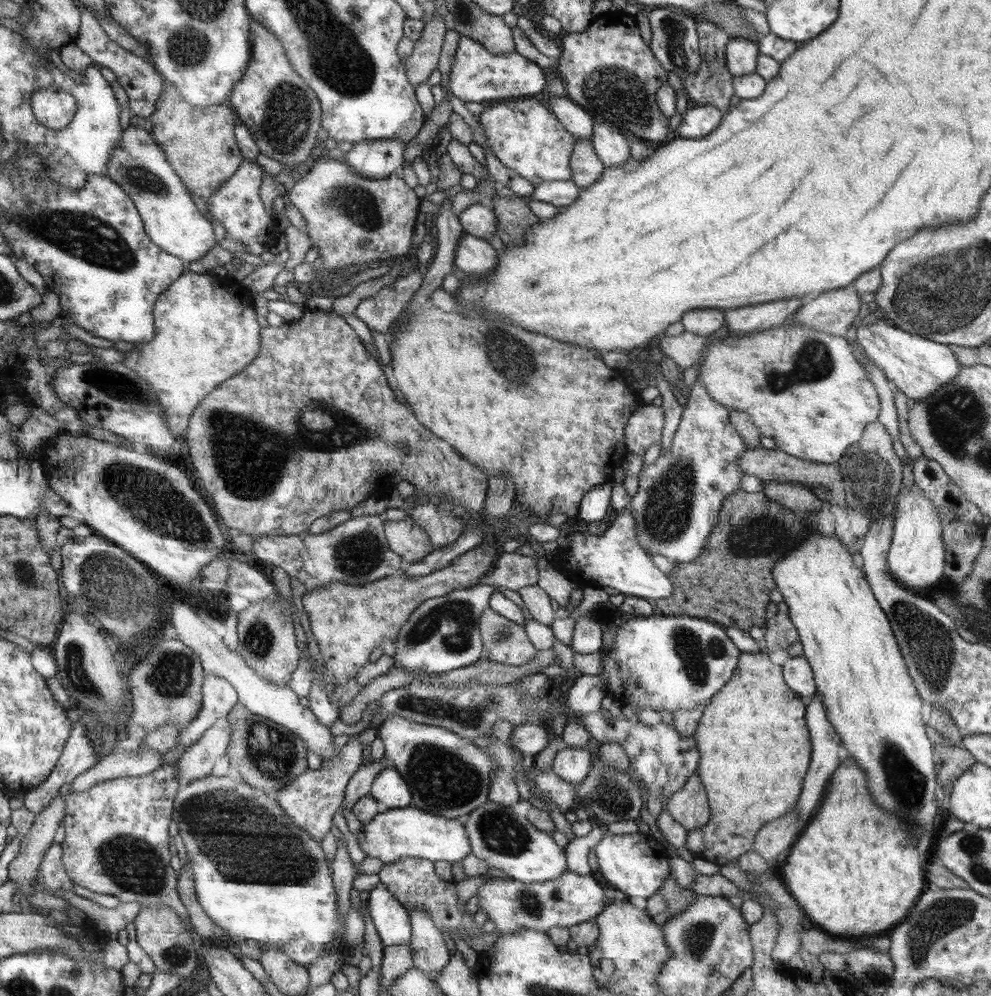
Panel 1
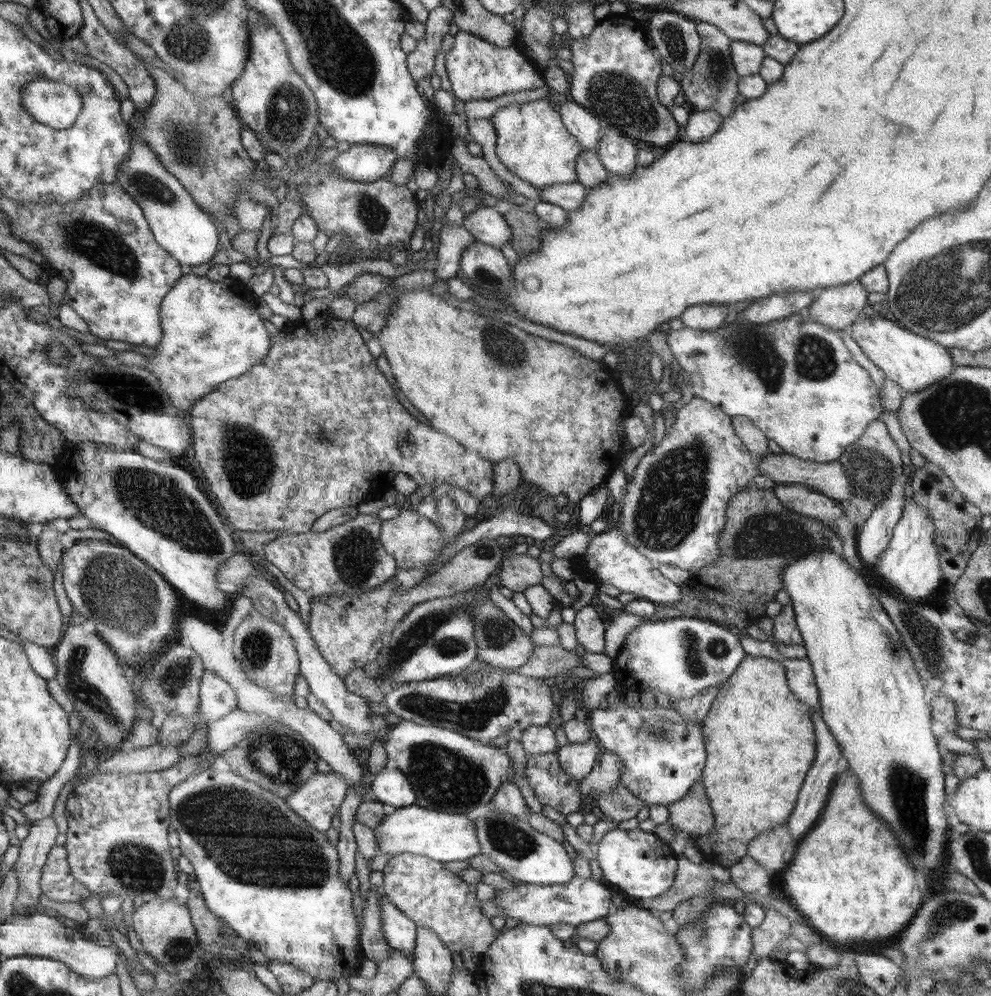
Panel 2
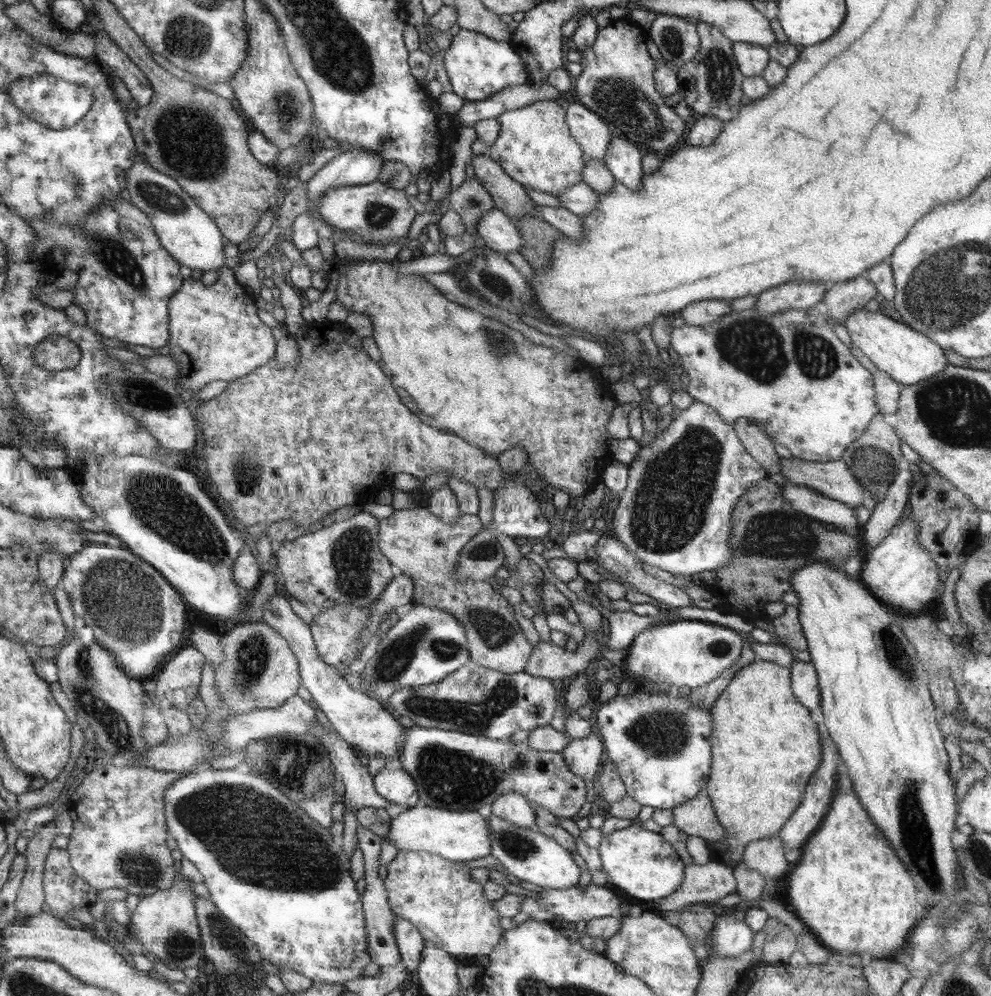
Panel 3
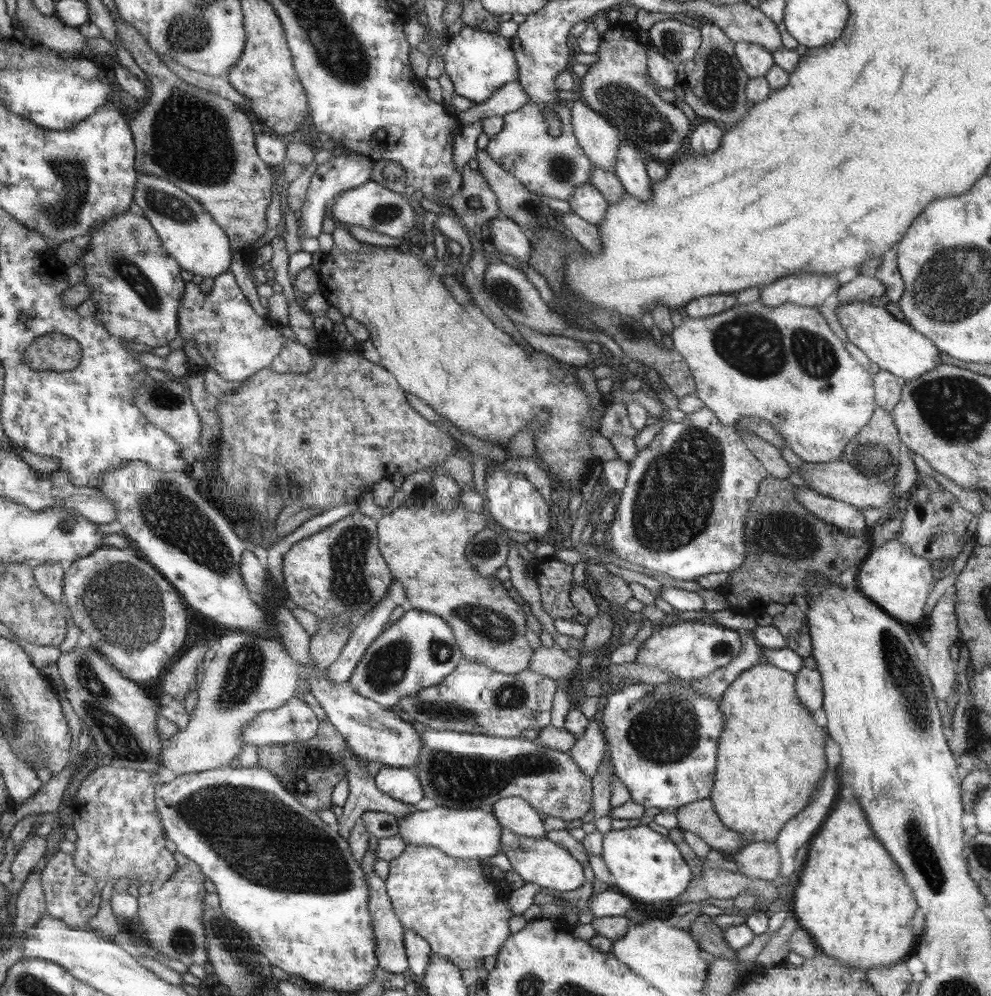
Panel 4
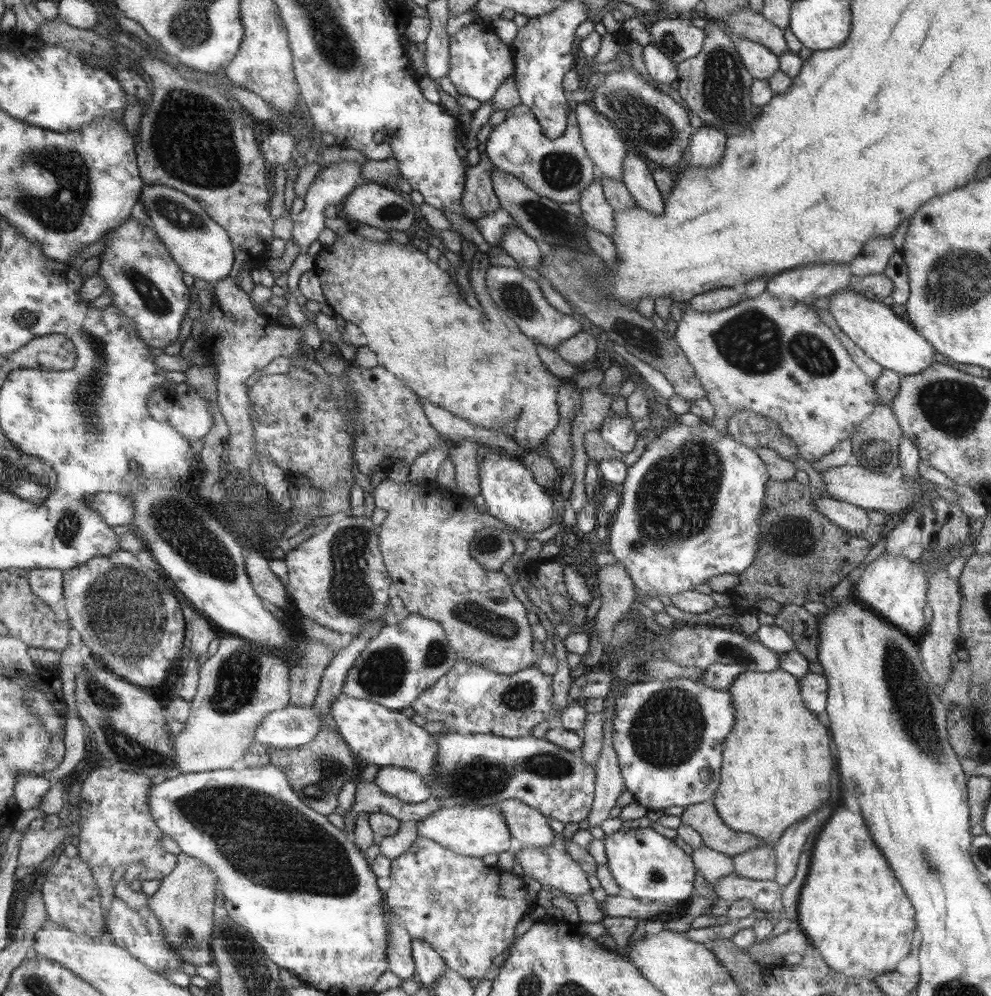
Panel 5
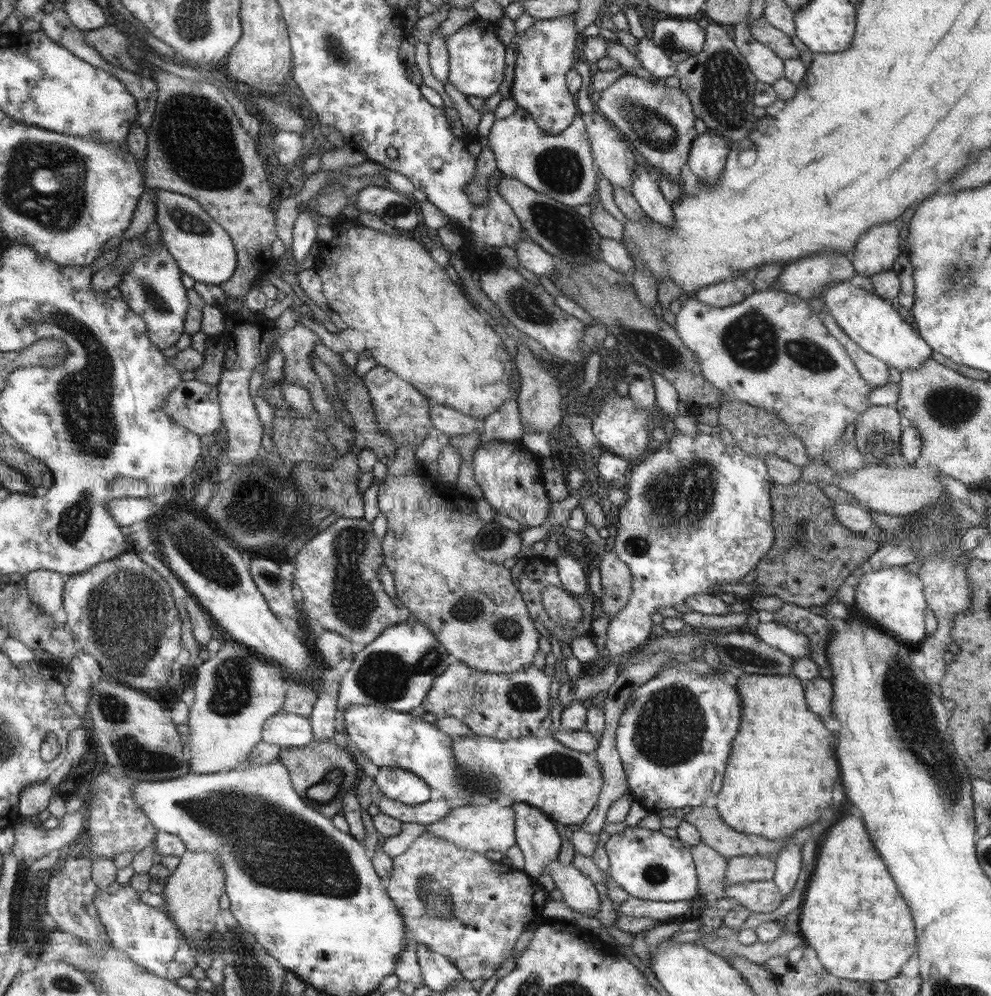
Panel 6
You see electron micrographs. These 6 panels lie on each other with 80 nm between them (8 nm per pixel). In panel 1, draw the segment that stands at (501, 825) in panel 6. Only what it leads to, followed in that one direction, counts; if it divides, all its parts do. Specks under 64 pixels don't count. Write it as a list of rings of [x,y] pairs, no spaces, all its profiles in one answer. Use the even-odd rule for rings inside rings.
[[[413,805],[388,809],[372,818],[368,824],[362,823],[361,835],[357,841],[366,857],[377,858],[384,865],[401,861],[403,858],[460,862],[473,852],[468,829],[460,820],[452,818],[450,813],[444,816],[434,815]]]

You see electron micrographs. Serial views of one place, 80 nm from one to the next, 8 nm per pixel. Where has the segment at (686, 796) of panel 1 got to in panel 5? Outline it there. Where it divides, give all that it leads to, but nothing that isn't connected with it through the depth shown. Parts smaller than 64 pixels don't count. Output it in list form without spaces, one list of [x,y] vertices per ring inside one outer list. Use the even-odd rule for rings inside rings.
[[[703,802],[685,807],[680,819],[682,819],[682,825],[691,826],[700,833],[706,847],[731,857],[766,844],[753,834],[731,828],[721,819],[720,812],[713,803]]]

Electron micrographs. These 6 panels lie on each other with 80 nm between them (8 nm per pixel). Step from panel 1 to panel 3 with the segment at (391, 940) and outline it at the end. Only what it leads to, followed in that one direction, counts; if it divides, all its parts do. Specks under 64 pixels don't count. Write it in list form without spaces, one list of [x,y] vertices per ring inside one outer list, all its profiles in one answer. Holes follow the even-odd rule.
[[[396,915],[393,933],[401,956],[401,961],[409,972],[415,974],[418,968],[425,938],[409,920]]]

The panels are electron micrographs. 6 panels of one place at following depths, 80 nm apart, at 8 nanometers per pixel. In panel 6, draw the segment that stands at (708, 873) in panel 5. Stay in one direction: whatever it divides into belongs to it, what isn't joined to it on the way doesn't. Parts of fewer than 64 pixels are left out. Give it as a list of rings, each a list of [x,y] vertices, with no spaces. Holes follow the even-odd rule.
[[[702,842],[691,845],[694,862],[697,862],[700,893],[710,894],[716,899],[726,899],[725,874],[728,859],[717,850]]]

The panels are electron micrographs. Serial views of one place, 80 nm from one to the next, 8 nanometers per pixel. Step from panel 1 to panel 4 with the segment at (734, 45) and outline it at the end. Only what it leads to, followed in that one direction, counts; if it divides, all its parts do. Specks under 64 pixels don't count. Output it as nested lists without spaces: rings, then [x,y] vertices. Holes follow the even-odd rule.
[[[738,42],[736,54],[749,78],[766,77],[775,64],[773,52],[759,44]]]

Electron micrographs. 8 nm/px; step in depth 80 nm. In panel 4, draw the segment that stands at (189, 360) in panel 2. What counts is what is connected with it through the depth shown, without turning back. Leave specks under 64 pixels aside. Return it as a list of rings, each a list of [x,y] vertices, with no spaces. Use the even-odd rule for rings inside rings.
[[[231,270],[214,277],[214,285],[210,292],[204,293],[198,283],[185,282],[185,293],[181,304],[177,308],[177,337],[182,337],[184,343],[194,340],[197,344],[198,354],[205,358],[205,366],[190,364],[190,371],[207,371],[208,368],[230,382],[242,382],[250,375],[256,374],[262,368],[270,366],[276,355],[282,350],[287,330],[280,331],[274,326],[266,324],[262,328],[248,328],[242,322],[236,322],[226,308],[250,308],[248,300],[244,298],[242,290],[238,288],[234,274]]]

